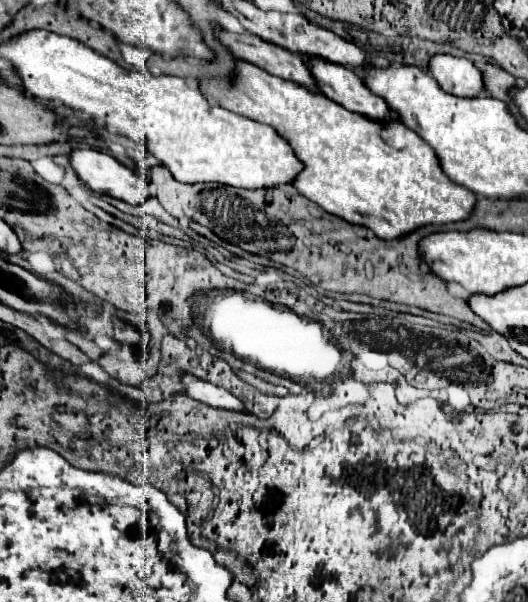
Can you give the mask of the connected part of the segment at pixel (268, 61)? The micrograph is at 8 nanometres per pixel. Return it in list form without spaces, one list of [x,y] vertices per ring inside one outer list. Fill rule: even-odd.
[[[218,30],[216,34],[218,34],[220,42],[224,46],[228,46],[240,60],[266,68],[266,72],[270,72],[278,78],[284,78],[284,80],[292,80],[292,82],[308,88],[310,92],[316,92],[316,94],[320,92],[318,82],[312,76],[306,60],[300,58],[298,54],[292,54],[276,44],[264,42],[250,32],[234,34],[228,30]]]

